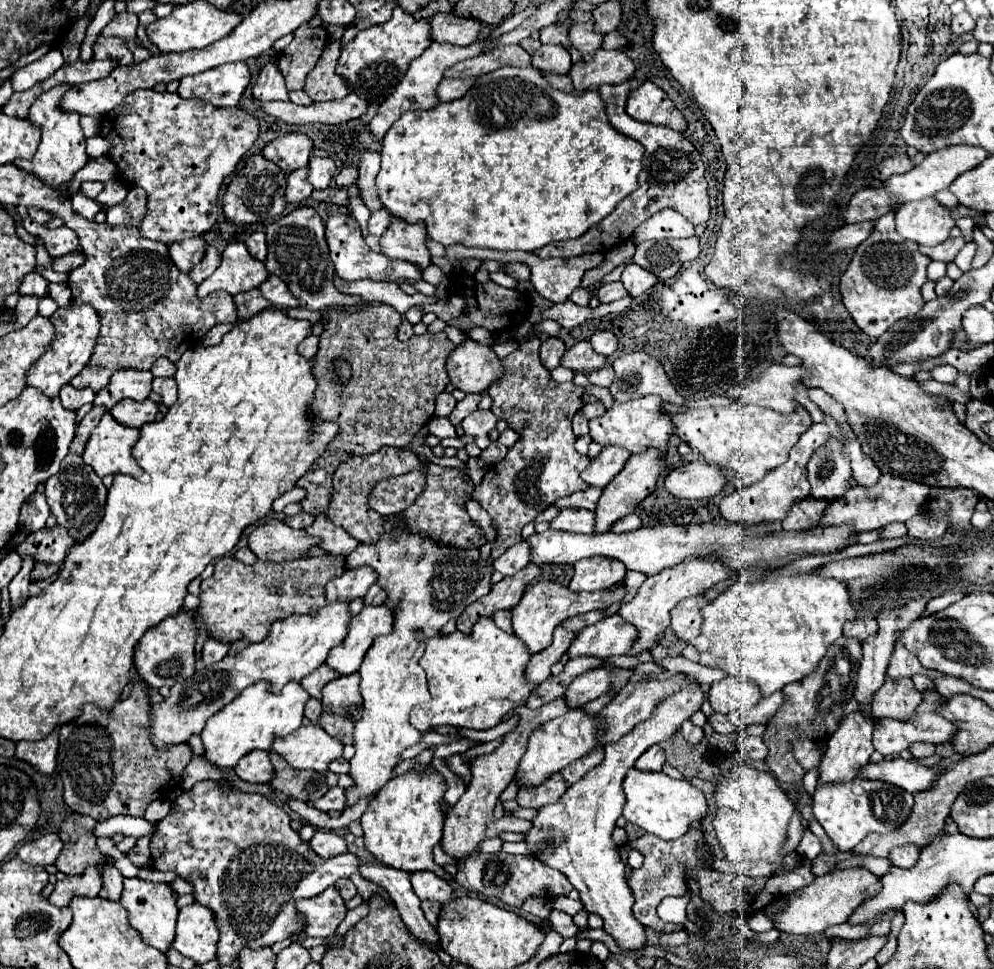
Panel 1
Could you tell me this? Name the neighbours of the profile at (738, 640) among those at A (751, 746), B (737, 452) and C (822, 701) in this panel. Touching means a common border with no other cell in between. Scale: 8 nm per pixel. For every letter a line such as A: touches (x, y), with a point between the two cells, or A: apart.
A: apart
B: apart
C: touches (816, 666)

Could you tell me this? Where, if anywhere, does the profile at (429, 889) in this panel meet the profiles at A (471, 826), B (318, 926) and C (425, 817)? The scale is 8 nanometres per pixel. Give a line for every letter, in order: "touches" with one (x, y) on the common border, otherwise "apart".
A: apart
B: apart
C: touches (430, 871)

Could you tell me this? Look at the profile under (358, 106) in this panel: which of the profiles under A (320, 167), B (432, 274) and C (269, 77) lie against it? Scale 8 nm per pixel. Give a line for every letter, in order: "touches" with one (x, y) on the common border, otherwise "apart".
A: apart
B: apart
C: touches (270, 100)

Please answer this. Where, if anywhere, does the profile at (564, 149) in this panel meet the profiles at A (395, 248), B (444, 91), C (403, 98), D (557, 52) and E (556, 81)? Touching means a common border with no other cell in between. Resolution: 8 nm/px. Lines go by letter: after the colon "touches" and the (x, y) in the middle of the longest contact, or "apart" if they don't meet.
A: touches (412, 222)
B: touches (459, 97)
C: touches (407, 111)
D: touches (537, 68)
E: touches (552, 86)

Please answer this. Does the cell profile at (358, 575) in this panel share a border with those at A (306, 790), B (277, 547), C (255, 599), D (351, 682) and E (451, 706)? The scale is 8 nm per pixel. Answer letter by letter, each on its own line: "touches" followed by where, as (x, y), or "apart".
A: apart
B: apart
C: touches (328, 582)
D: apart
E: apart

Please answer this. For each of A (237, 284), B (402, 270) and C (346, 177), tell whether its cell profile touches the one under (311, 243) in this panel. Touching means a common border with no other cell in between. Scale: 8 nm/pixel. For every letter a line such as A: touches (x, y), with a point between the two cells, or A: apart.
A: touches (266, 267)
B: touches (328, 248)
C: apart

